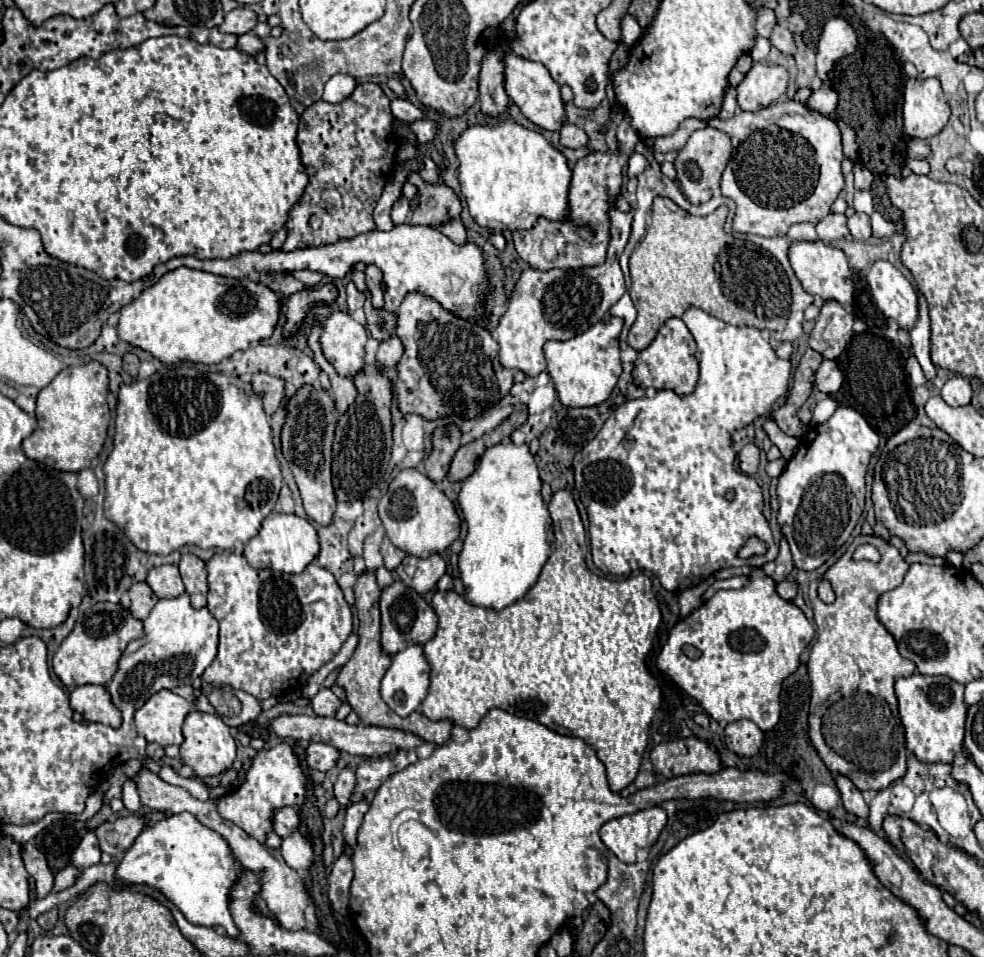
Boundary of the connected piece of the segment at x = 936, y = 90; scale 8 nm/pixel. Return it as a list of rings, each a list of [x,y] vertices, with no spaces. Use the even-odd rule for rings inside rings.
[[[908,79],[904,87],[904,133],[928,139],[942,131],[950,117],[950,105],[938,79]]]

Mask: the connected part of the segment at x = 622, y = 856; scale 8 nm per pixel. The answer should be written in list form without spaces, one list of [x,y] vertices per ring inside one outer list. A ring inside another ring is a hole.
[[[656,805],[604,823],[600,839],[620,861],[634,863],[636,851],[650,847],[658,839],[664,825],[666,811]]]

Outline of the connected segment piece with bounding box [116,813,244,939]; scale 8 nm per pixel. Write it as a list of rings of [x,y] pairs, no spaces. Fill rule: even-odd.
[[[178,813],[170,819],[156,821],[138,835],[134,845],[124,853],[122,863],[116,869],[116,879],[120,883],[156,887],[194,925],[222,927],[228,937],[238,939],[240,931],[230,913],[230,893],[242,871],[242,863],[234,857],[220,833],[208,829],[190,813]]]

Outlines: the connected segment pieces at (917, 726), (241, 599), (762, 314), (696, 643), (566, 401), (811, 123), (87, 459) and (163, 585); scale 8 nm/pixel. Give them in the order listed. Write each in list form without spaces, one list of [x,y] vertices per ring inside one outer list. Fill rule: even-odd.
[[[914,673],[896,681],[896,697],[900,719],[906,731],[906,747],[922,761],[952,763],[954,755],[962,749],[964,743],[964,685],[942,675]]]
[[[216,553],[208,563],[208,609],[220,623],[220,645],[212,665],[204,671],[202,679],[212,685],[230,685],[264,701],[280,695],[286,689],[300,689],[308,683],[310,675],[334,659],[352,633],[352,611],[344,601],[342,589],[334,575],[314,563],[302,573],[280,573],[270,569],[254,569],[244,555]]]
[[[656,197],[652,213],[652,225],[630,257],[630,297],[638,311],[638,319],[628,333],[632,349],[646,349],[654,341],[662,323],[672,317],[682,317],[690,305],[730,325],[784,331],[790,315],[788,275],[778,259],[760,245],[748,239],[730,241],[724,231],[728,215],[726,205],[706,217],[694,217],[680,209],[672,199]]]
[[[754,569],[748,575],[748,583],[742,589],[716,591],[712,599],[684,617],[672,631],[658,655],[658,669],[672,677],[672,681],[694,697],[702,709],[716,719],[722,727],[738,719],[754,721],[762,731],[774,729],[780,719],[780,691],[786,677],[790,677],[798,665],[802,651],[810,645],[816,631],[806,615],[792,603],[784,601],[776,593],[776,583],[762,571]],[[684,645],[692,645],[700,651],[698,659],[684,655]]]
[[[610,317],[610,319],[598,321],[588,331],[568,341],[548,341],[544,345],[544,355],[548,361],[548,375],[554,381],[554,387],[562,405],[594,407],[594,405],[604,403],[610,397],[622,373],[620,347],[616,345],[622,327],[624,327],[624,321],[620,317]]]
[[[788,101],[770,105],[756,113],[736,111],[736,115],[728,121],[720,121],[718,117],[714,117],[710,125],[720,131],[726,131],[734,147],[732,159],[722,175],[722,195],[734,199],[738,205],[734,217],[736,231],[756,233],[762,237],[778,237],[786,235],[788,227],[794,223],[816,223],[820,221],[820,217],[826,217],[830,213],[830,205],[836,201],[838,193],[844,187],[844,177],[840,171],[844,159],[842,133],[832,119],[810,111],[804,103]]]
[[[90,361],[90,363],[78,365],[78,367],[66,367],[64,371],[60,371],[54,377],[54,381],[38,393],[38,399],[36,399],[38,427],[30,437],[26,437],[22,441],[26,457],[40,461],[40,463],[44,463],[52,469],[58,469],[58,471],[78,473],[80,469],[90,467],[92,459],[98,457],[98,453],[104,445],[106,431],[110,425],[110,409],[106,403],[106,395],[108,395],[108,371],[98,361]]]
[[[160,565],[150,569],[146,583],[158,597],[178,597],[184,593],[184,583],[176,565]]]

